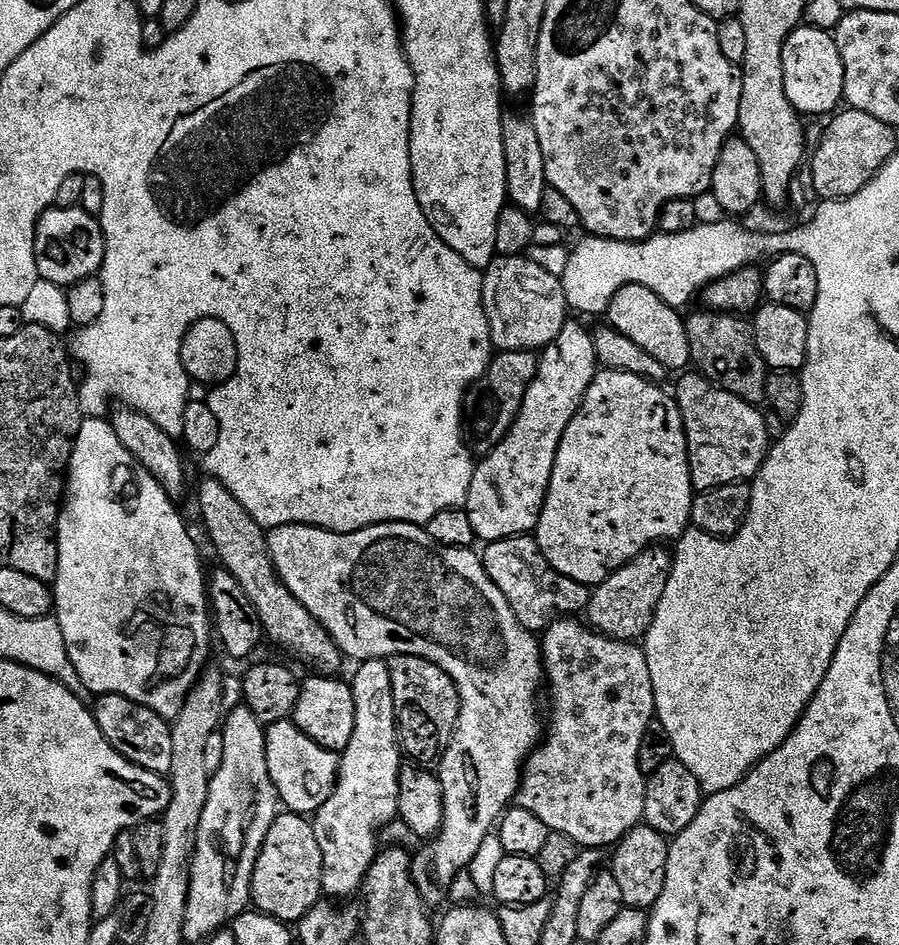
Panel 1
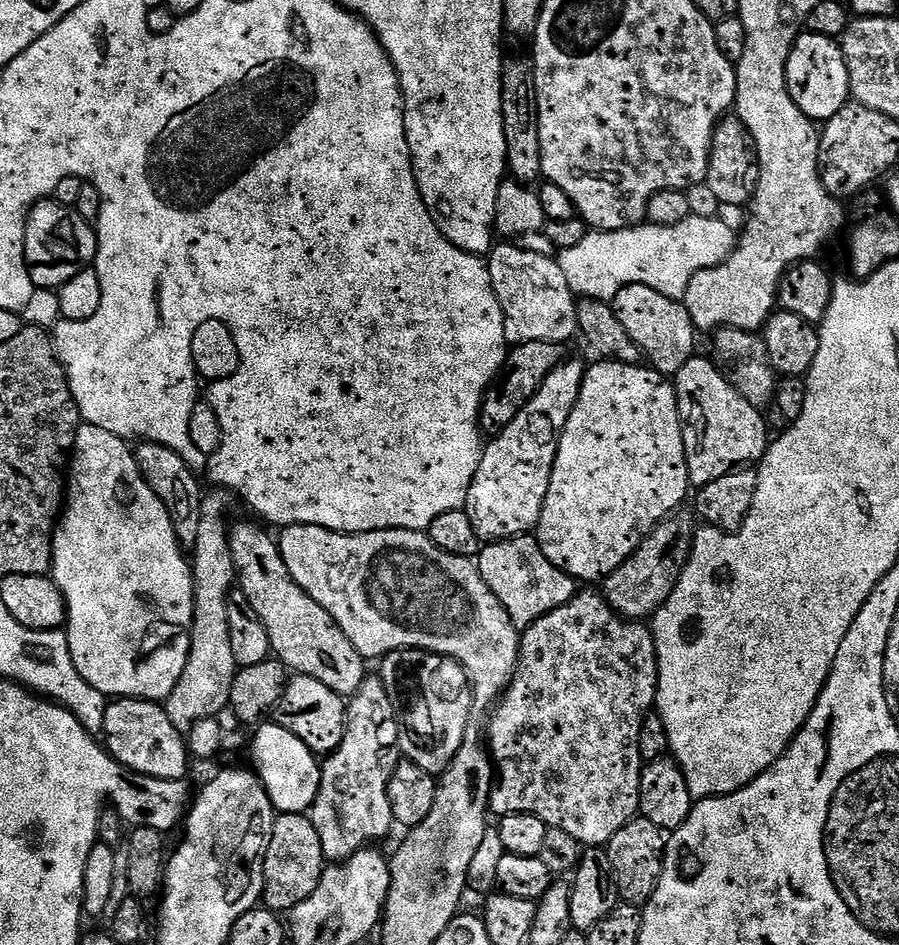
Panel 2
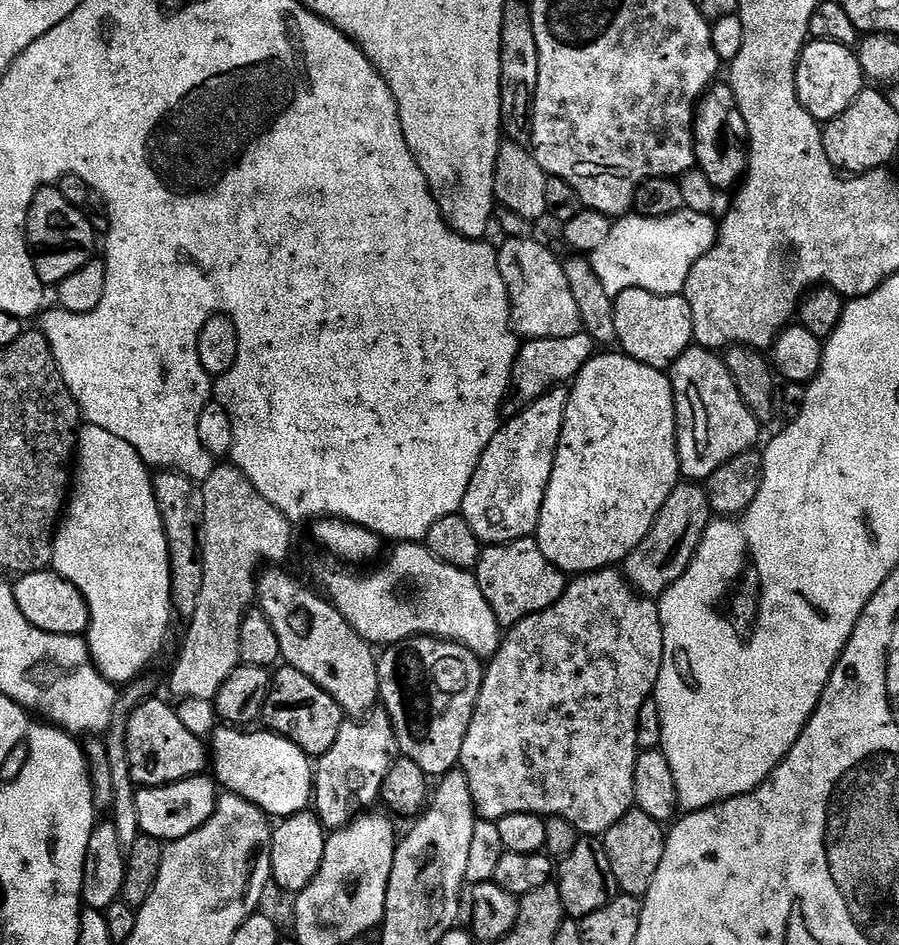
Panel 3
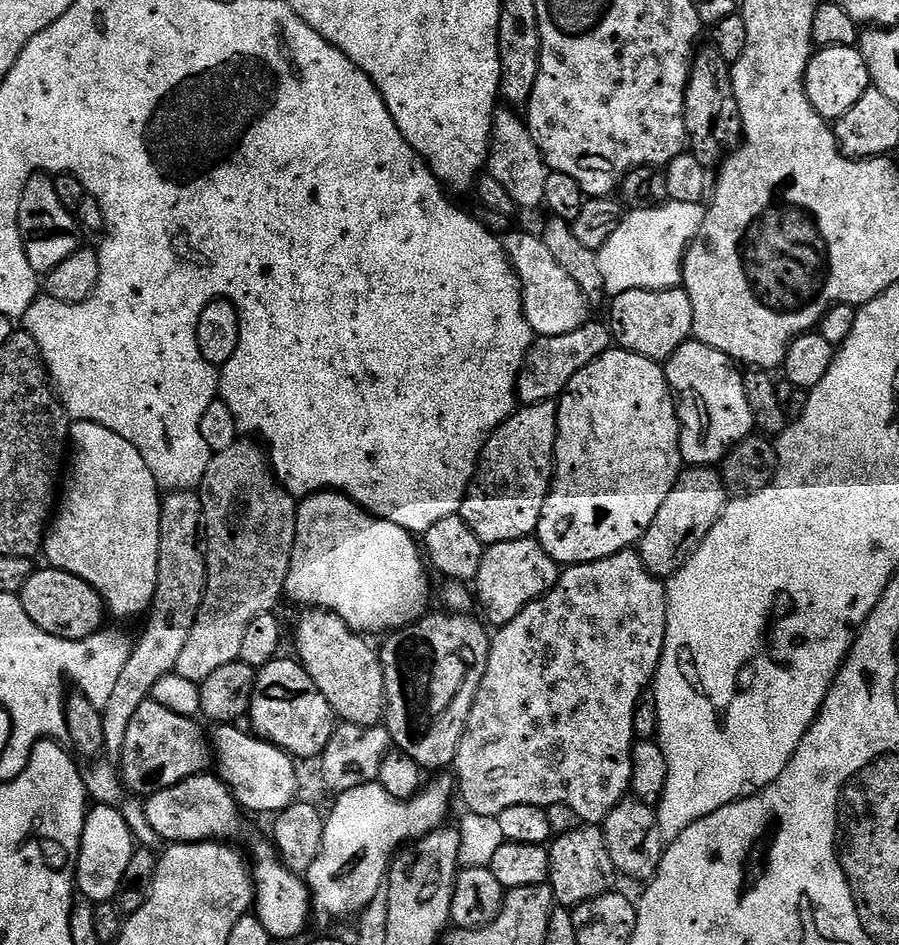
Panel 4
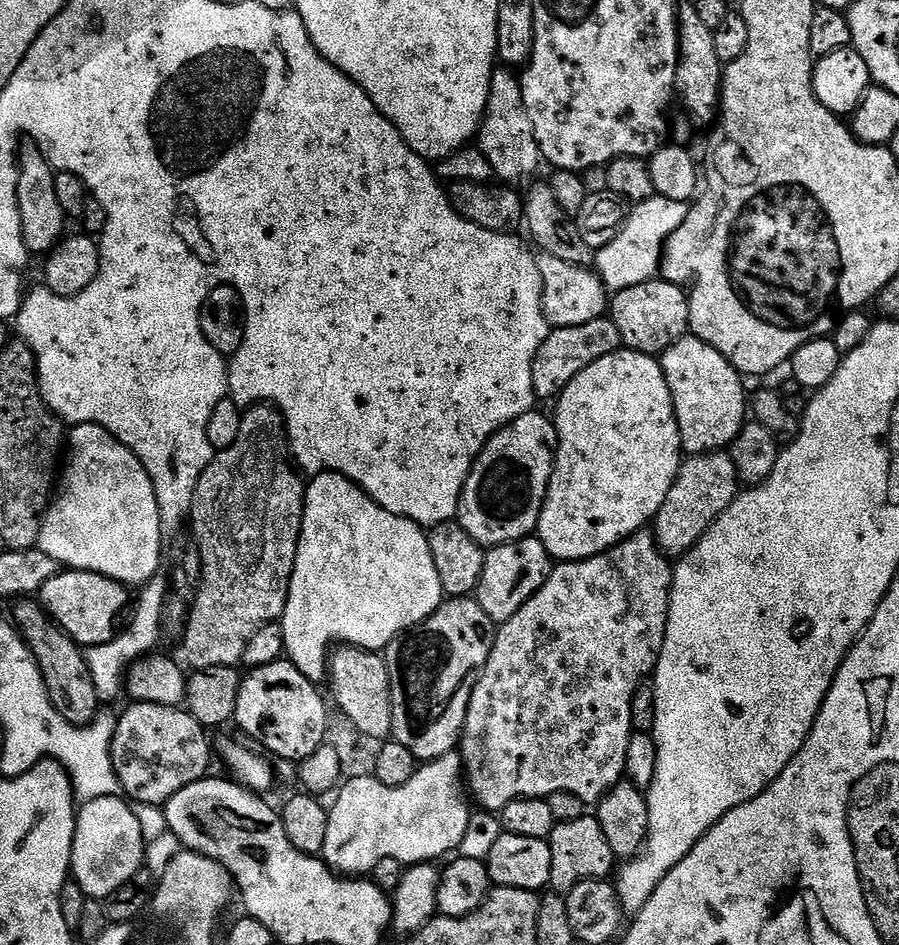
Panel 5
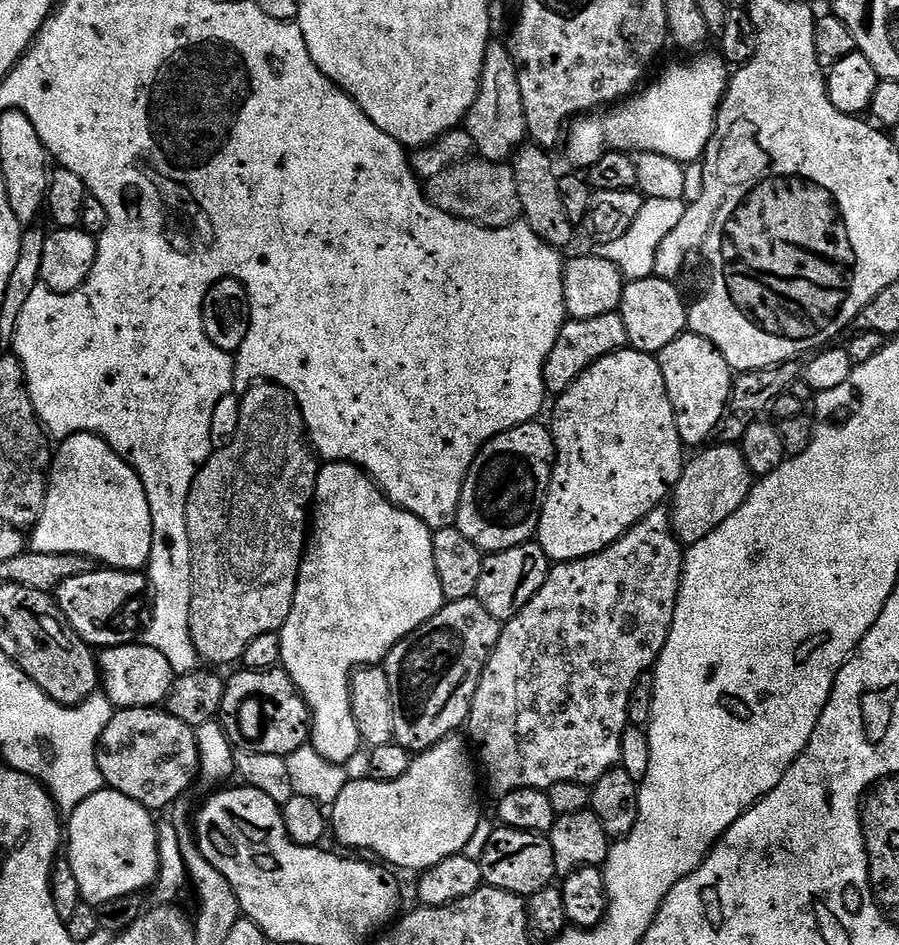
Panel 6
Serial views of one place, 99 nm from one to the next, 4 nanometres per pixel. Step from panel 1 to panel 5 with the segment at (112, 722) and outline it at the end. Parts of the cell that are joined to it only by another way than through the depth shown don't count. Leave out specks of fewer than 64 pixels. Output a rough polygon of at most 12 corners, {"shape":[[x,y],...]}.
{"shape":[[129,703],[112,762],[136,804],[207,777],[214,744],[183,707]]}

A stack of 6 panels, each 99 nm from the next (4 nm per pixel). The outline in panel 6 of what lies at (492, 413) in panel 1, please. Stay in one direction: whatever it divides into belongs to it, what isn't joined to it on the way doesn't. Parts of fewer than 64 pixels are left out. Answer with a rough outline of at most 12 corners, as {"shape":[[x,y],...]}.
{"shape":[[619,311],[565,319],[544,367],[561,396],[594,362],[628,347]]}

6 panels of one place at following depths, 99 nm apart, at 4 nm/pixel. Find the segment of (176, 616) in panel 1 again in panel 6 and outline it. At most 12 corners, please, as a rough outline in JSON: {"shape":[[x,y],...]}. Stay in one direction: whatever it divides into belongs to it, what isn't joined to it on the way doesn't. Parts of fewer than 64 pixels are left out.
{"shape":[[101,436],[59,441],[31,551],[147,569],[150,502]]}

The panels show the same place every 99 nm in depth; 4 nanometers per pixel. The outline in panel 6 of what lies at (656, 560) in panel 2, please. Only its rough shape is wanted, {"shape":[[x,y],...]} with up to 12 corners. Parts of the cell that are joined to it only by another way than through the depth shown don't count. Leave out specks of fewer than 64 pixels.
{"shape":[[735,443],[685,463],[672,531],[702,542],[748,501],[754,483]]}

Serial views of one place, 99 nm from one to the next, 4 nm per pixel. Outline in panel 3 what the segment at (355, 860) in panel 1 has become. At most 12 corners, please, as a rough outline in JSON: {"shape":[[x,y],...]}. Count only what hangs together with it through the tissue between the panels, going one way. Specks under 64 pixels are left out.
{"shape":[[387,712],[345,719],[314,764],[314,814],[345,828],[398,759]]}

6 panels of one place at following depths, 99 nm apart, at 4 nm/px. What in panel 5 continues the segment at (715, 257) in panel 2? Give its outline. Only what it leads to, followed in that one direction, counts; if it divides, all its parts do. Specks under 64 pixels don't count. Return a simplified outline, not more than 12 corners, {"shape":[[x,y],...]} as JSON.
{"shape":[[655,195],[594,256],[613,293],[653,279],[688,204]]}

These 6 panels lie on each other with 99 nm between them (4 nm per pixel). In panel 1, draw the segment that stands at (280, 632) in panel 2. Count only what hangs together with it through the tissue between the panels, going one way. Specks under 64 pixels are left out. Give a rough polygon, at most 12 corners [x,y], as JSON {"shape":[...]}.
{"shape":[[204,478],[194,500],[219,567],[265,637],[321,676],[346,657],[280,580],[246,506]]}

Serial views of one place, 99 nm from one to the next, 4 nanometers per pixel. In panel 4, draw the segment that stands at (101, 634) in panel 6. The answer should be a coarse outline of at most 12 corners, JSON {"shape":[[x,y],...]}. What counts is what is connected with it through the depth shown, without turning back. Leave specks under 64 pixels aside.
{"shape":[[61,568],[33,571],[18,595],[54,638],[105,627],[98,590]]}

